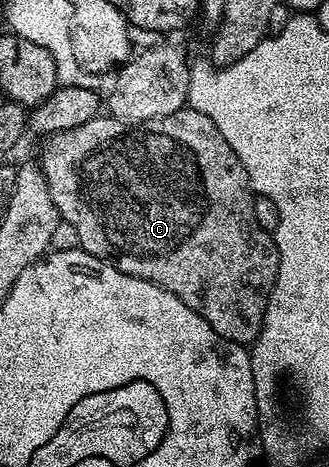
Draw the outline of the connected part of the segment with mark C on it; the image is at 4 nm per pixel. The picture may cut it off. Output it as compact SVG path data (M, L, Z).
M187 107L174 111L174 115L166 115L162 119L150 119L141 125L127 125L111 115L98 115L82 127L74 127L65 133L54 133L47 138L44 150L40 153L38 164L44 173L46 183L50 187L50 197L54 207L60 213L60 220L70 223L74 231L78 231L80 248L85 249L90 255L94 255L103 261L109 261L115 269L121 269L126 275L137 277L143 281L154 283L182 299L190 311L198 311L218 335L222 335L227 341L233 341L239 345L248 347L255 341L264 322L264 312L268 306L268 296L276 282L278 275L278 251L276 239L271 233L267 233L262 227L258 227L258 219L254 219L254 203L256 197L246 167L238 155L222 139L218 127L202 111L194 111Z

